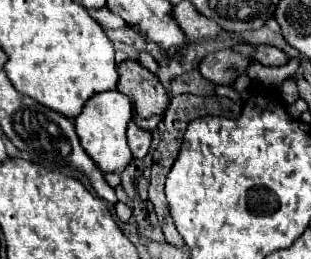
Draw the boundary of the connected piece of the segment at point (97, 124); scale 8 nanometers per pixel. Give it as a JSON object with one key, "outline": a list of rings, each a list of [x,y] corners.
{"outline":[[[106,91],[106,93],[94,95],[86,103],[82,115],[74,119],[80,145],[84,147],[84,151],[90,155],[90,159],[96,163],[96,167],[102,173],[120,173],[132,163],[134,157],[126,143],[126,127],[130,119],[132,119],[130,99],[126,99],[126,95],[122,95],[120,91]]]}

